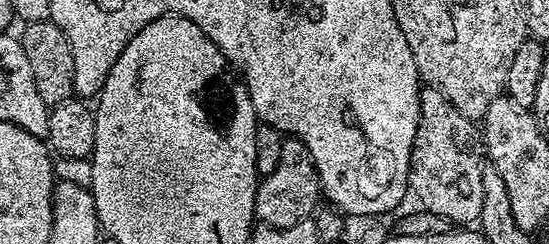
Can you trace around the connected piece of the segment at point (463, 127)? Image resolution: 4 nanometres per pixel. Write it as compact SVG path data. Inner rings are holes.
M422 90L420 96L420 120L412 144L410 157L411 195L418 197L418 202L427 215L435 214L438 218L447 218L450 224L474 224L479 221L484 203L484 138L473 121L464 117L455 106L438 90Z

